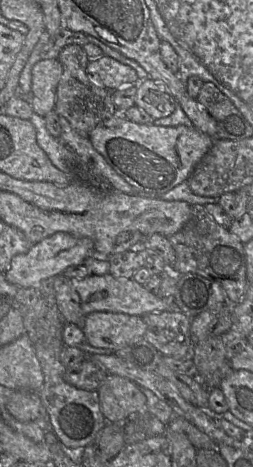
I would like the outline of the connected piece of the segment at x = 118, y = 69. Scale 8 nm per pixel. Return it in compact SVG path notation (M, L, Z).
M106 55L90 59L87 72L96 83L108 90L116 90L138 82L134 69Z

